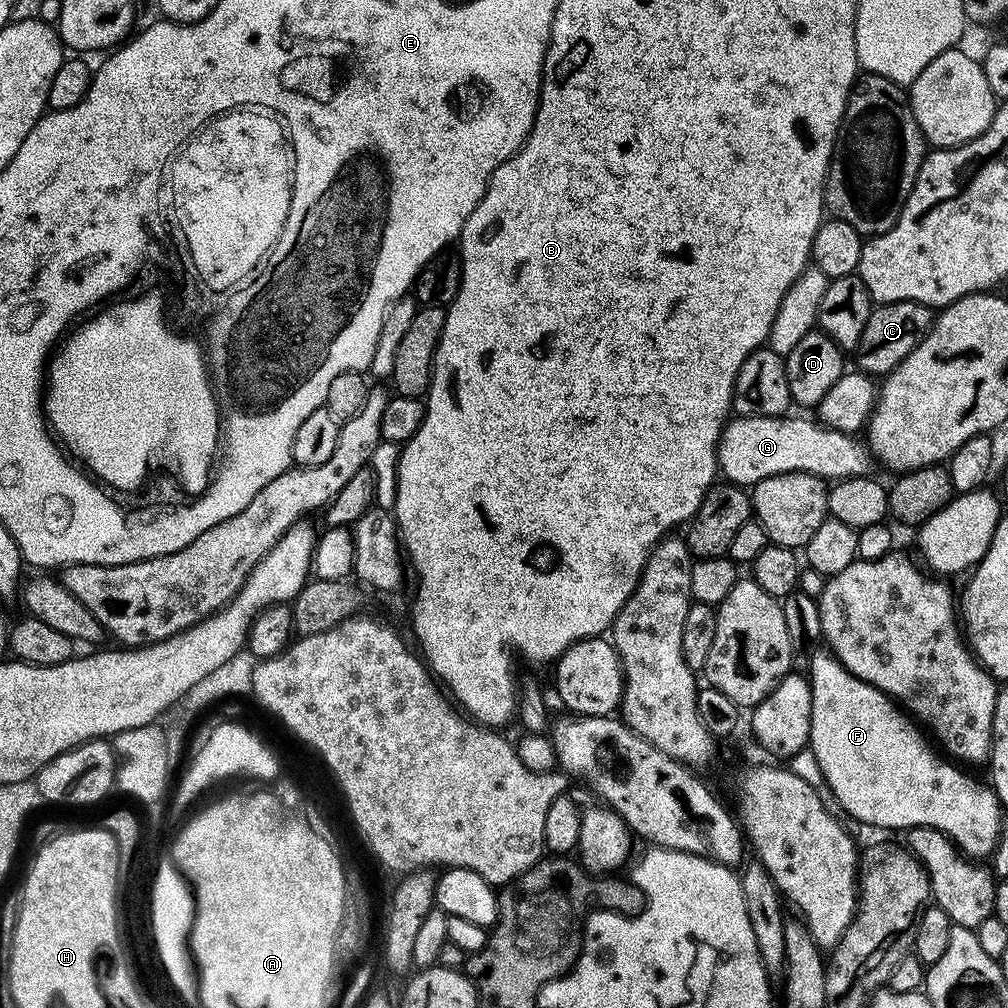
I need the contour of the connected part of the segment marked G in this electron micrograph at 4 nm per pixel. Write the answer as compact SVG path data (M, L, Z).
M792 415L736 416L729 419L716 446L716 463L723 479L751 486L774 474L809 472L825 482L835 482L849 476L867 476L873 471L874 457L863 439L853 438L837 428L828 428L815 419L803 420Z

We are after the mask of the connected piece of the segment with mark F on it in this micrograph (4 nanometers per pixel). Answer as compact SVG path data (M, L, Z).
M817 647L811 655L812 654L812 661L809 662L808 669L806 669L812 686L810 738L808 742L814 758L817 759L818 766L821 767L825 782L832 792L832 795L835 796L837 805L839 805L841 809L844 807L854 819L861 820L864 824L873 824L876 828L892 828L895 824L904 824L903 826L919 826L921 828L933 828L934 830L938 830L942 834L949 836L953 844L960 849L961 853L973 862L983 861L983 856L986 856L986 858L991 857L996 849L996 844L999 842L1002 819L1000 802L997 800L996 793L992 791L991 787L989 787L987 783L979 784L974 777L967 776L967 774L963 772L963 770L965 771L963 767L957 766L947 759L944 759L945 761L939 760L939 758L936 757L937 749L933 747L931 743L928 745L927 742L924 741L925 733L918 727L917 721L913 719L907 711L901 710L892 697L887 696L884 692L880 692L874 686L862 682L857 676L845 670L840 659L832 655L827 647Z

